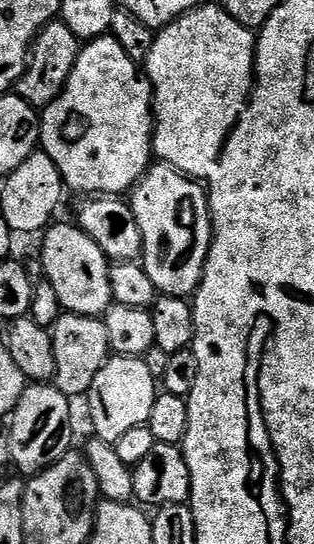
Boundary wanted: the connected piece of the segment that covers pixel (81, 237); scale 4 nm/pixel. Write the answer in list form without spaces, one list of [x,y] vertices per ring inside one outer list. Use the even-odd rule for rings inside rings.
[[[57,222],[43,232],[44,248],[40,251],[40,263],[44,266],[44,275],[52,286],[55,302],[59,303],[65,312],[74,315],[90,315],[100,317],[113,306],[112,285],[110,283],[110,260],[104,256],[102,249],[94,245],[92,238],[79,226]]]

